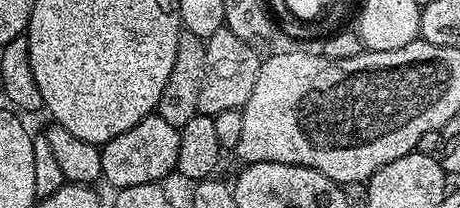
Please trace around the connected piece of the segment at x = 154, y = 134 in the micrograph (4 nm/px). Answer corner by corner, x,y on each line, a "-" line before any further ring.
157,113
147,115
135,128
127,128
127,132
119,132
109,142
101,146
102,179
110,182
113,188
135,188
135,184
164,183
165,177
176,171
179,160
179,136
178,127
167,124

